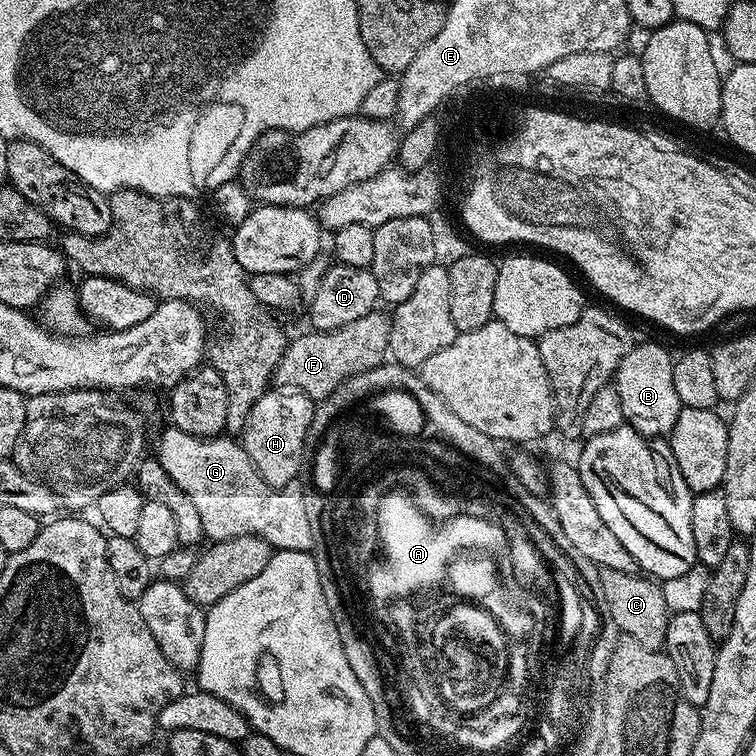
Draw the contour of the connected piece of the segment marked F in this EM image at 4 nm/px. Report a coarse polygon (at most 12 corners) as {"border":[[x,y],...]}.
{"border":[[380,310],[329,332],[308,330],[275,383],[313,402],[385,363],[392,321]]}

